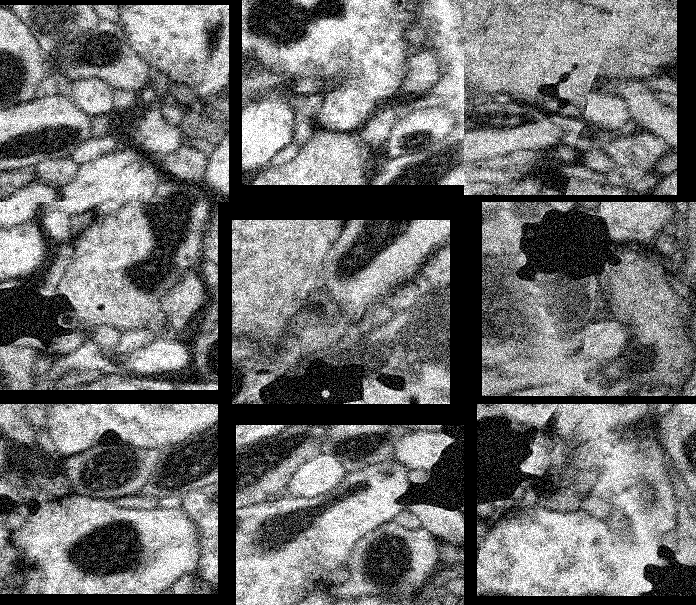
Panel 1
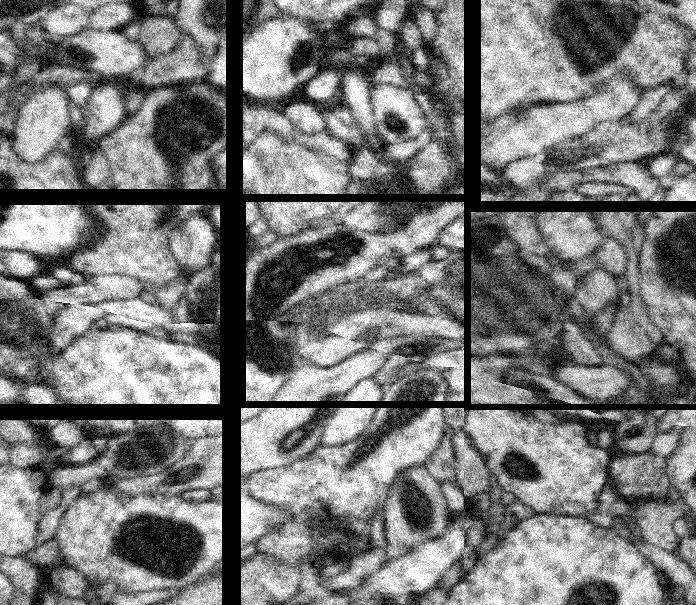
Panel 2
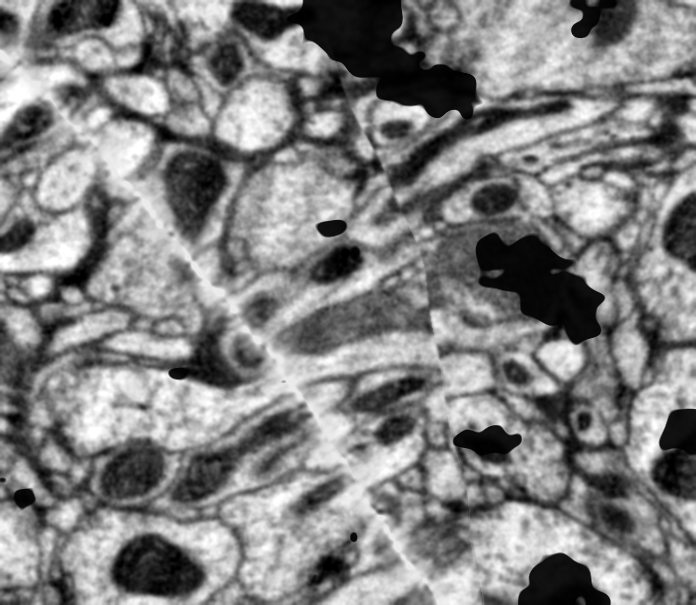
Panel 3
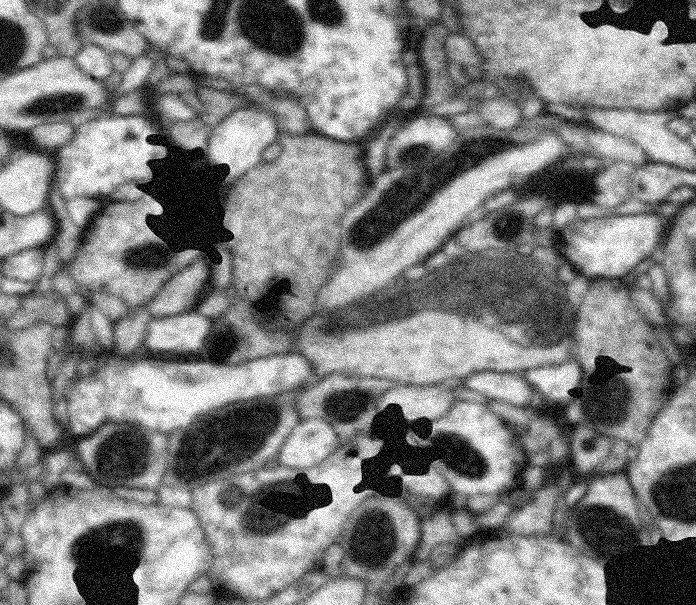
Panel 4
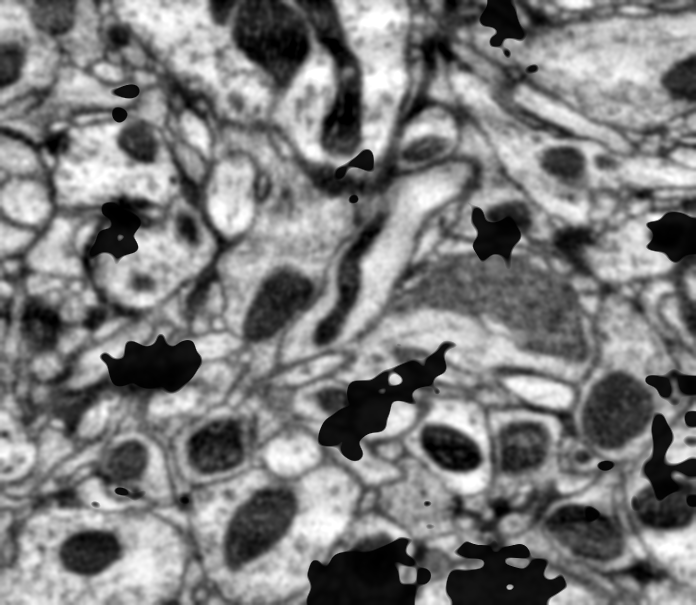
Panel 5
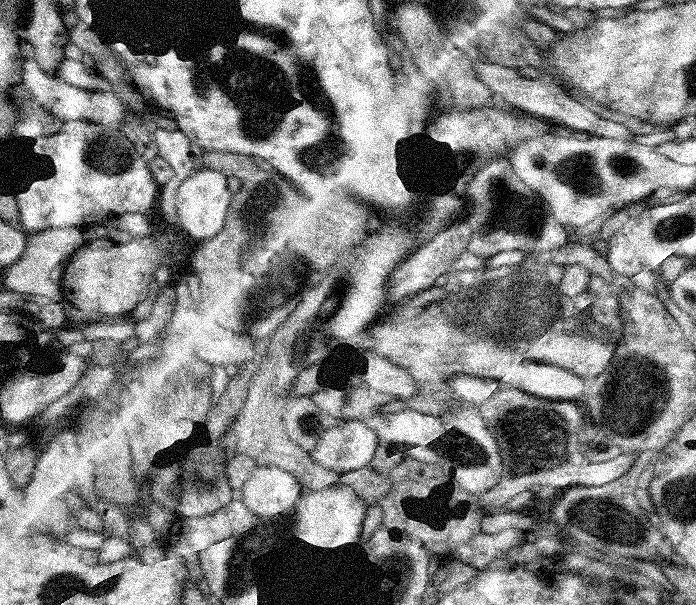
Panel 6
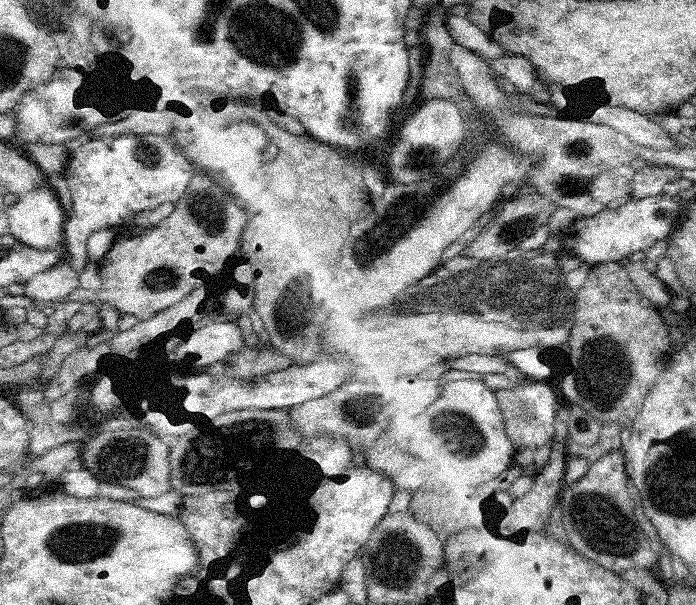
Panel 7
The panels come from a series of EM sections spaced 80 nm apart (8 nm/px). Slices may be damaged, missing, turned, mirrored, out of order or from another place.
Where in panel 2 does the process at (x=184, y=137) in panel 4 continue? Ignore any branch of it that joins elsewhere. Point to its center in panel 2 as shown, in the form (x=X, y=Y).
(x=184, y=64)

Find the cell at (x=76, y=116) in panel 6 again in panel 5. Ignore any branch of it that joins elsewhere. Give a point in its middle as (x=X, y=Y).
(x=76, y=91)

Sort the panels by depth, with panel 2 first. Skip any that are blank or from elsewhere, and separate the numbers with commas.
2, 3, 1, 4, 7, 5, 6

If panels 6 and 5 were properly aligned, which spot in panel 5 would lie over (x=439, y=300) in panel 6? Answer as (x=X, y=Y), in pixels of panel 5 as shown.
(x=436, y=285)

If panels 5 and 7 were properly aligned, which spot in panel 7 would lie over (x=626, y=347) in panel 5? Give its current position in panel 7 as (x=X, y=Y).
(x=606, y=309)

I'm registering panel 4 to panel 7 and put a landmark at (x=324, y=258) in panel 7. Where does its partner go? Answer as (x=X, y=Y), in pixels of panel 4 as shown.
(x=320, y=258)

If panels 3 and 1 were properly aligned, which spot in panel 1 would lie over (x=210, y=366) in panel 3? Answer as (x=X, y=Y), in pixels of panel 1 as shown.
(x=195, y=367)

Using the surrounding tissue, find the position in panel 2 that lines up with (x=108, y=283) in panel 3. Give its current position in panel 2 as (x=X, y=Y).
(x=89, y=261)

